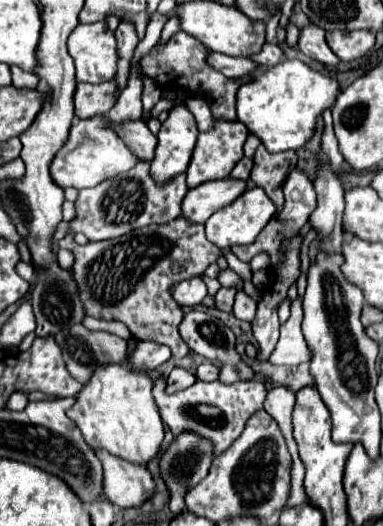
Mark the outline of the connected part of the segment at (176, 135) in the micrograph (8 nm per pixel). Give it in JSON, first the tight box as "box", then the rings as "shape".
{"box":[150,103,198,185],"shape":[[[182,103],[172,107],[168,119],[160,127],[156,157],[150,163],[150,175],[158,181],[158,185],[162,185],[168,177],[186,171],[196,137],[198,127],[188,105]]]}

